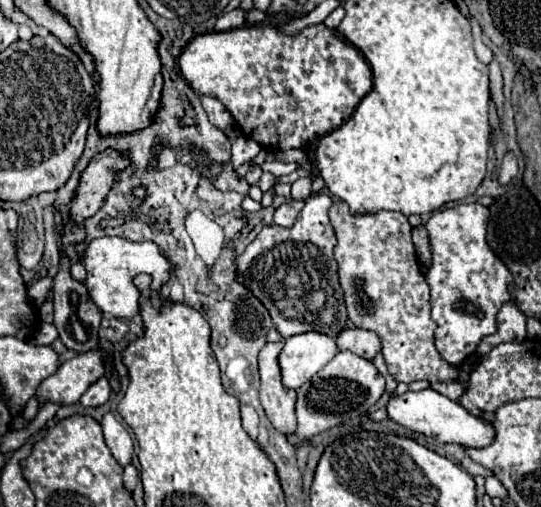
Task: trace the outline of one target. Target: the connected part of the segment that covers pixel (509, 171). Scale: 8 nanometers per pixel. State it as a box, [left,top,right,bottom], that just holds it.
[499,152,518,185]

